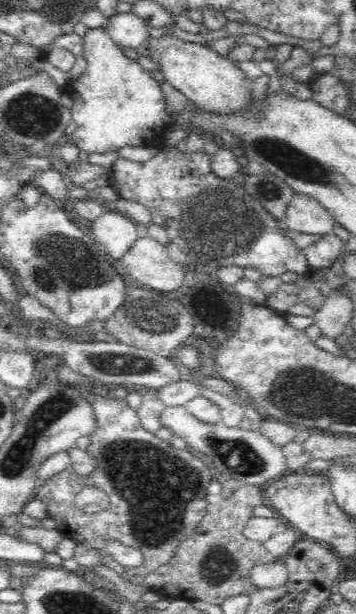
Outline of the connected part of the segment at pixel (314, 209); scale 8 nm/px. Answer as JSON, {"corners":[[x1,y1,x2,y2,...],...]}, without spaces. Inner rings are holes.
{"corners":[[297,193,288,203,284,220,291,231,322,236,332,232,336,223,319,201]]}

